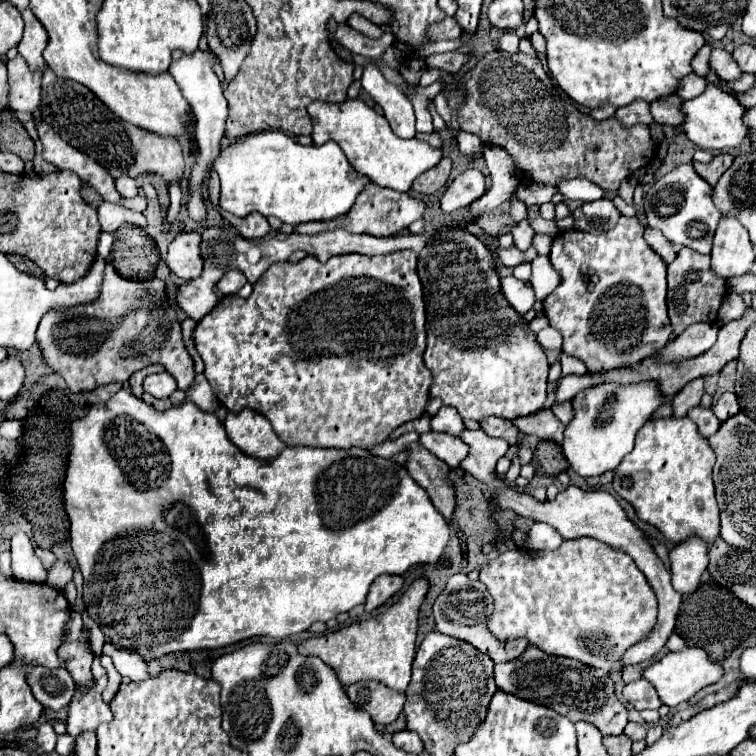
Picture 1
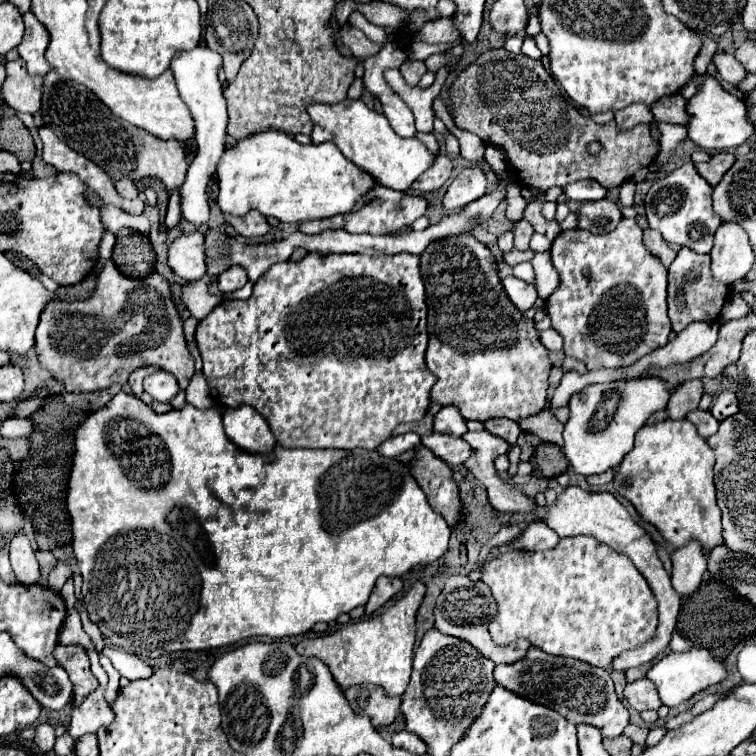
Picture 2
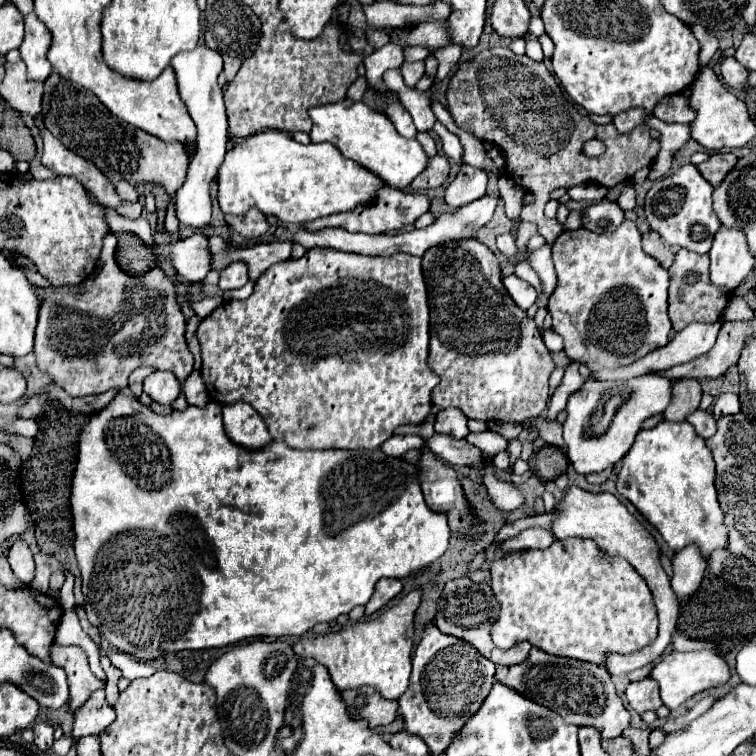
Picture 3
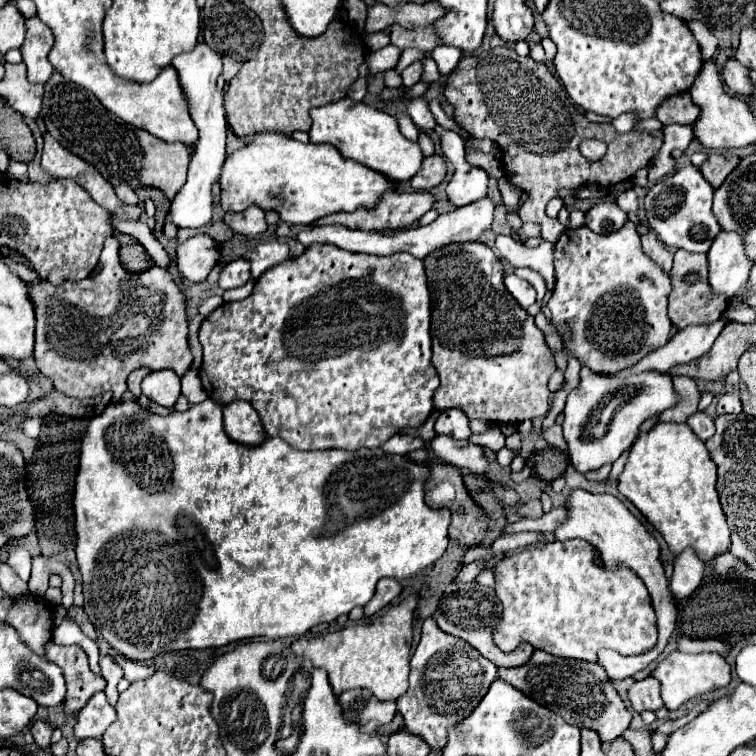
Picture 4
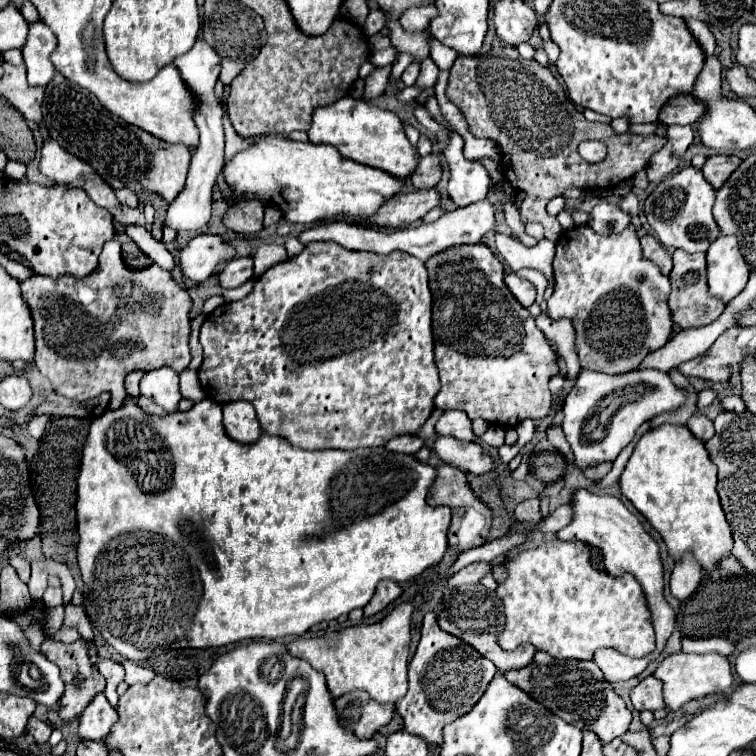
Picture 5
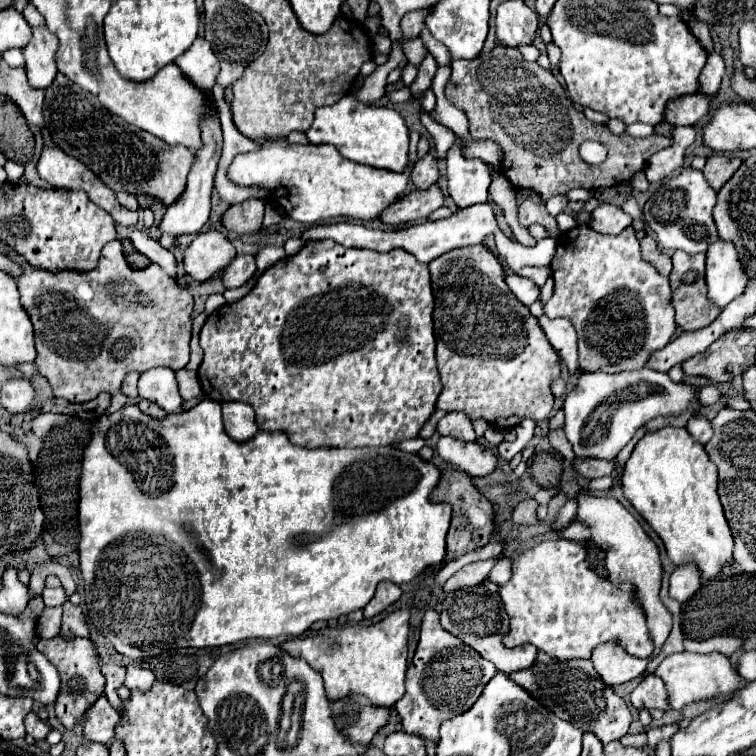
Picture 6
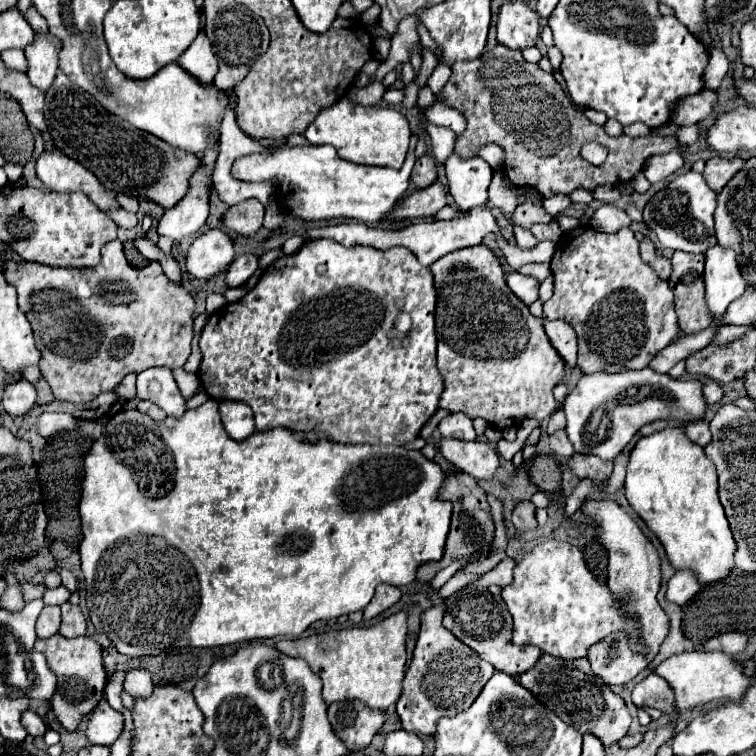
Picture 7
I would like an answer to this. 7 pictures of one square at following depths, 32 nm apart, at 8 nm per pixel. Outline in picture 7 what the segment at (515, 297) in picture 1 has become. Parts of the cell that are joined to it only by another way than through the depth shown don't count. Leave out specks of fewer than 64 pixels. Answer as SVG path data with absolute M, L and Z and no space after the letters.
M512 272L506 276L506 284L524 304L530 306L534 300L538 300L538 280L536 278L524 276L520 272Z

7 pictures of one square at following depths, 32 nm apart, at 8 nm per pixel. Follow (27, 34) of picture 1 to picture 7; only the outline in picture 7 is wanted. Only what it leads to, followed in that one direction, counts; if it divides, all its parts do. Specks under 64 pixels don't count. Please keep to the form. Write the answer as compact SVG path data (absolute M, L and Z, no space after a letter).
M36 34L34 44L30 44L24 52L28 58L28 78L30 82L40 88L40 90L48 90L56 78L58 72L58 56L60 56L60 48L62 42L60 38L48 34Z

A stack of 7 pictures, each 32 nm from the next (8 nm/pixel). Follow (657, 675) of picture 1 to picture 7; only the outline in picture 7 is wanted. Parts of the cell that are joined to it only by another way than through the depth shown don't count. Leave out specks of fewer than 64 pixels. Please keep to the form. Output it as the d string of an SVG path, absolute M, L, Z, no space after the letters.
M682 652L664 660L656 674L660 674L676 692L678 710L692 710L708 706L712 702L742 702L750 678L744 674L742 662L736 662L730 654L724 652Z

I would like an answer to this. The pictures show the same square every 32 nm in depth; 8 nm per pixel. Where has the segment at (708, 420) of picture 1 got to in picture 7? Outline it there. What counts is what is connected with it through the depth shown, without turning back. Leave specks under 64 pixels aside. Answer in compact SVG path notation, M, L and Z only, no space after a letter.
M700 420L696 424L690 424L690 428L686 428L686 436L694 444L706 448L710 444L710 428L708 428L708 422L706 420Z

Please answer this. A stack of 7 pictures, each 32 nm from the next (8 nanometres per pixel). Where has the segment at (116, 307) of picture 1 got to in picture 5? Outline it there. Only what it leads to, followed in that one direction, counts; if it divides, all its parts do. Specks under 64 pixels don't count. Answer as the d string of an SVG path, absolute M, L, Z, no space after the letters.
M110 240L104 244L100 254L100 264L94 272L84 278L72 274L62 274L50 278L44 274L32 272L26 280L20 280L22 298L28 304L36 330L36 368L52 382L56 394L70 400L92 400L102 392L112 394L110 408L120 408L126 402L126 392L122 388L124 378L132 370L154 370L168 366L176 372L182 372L190 364L190 308L192 298L184 288L180 288L170 272L152 264L144 270L132 270L126 266L120 242Z

